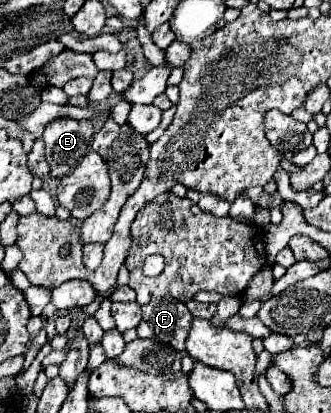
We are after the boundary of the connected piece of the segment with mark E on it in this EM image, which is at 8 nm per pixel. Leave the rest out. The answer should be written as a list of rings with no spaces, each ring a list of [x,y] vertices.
[[[56,117],[44,131],[46,161],[54,177],[68,175],[88,153],[94,135],[92,121]]]

